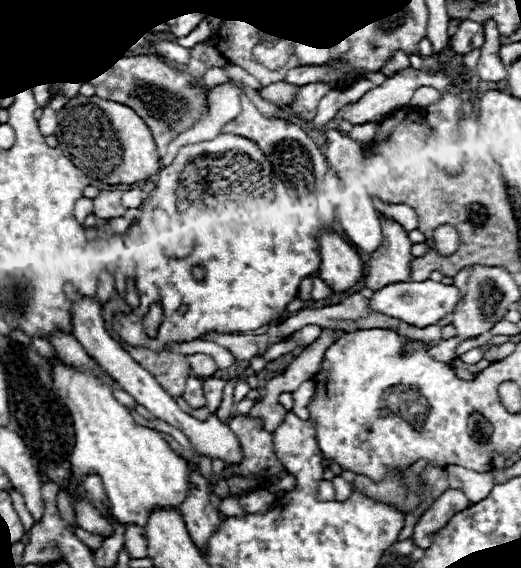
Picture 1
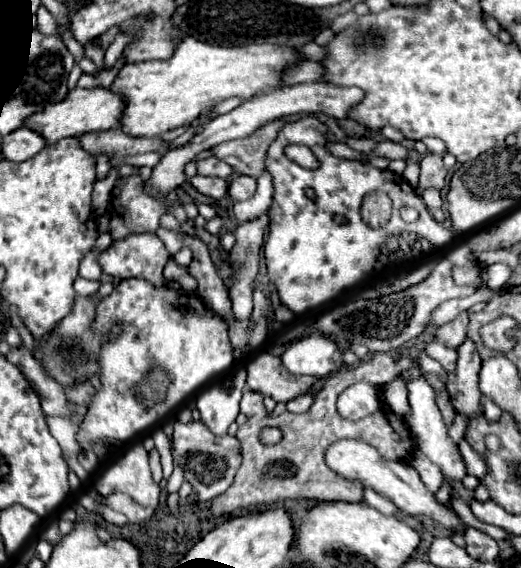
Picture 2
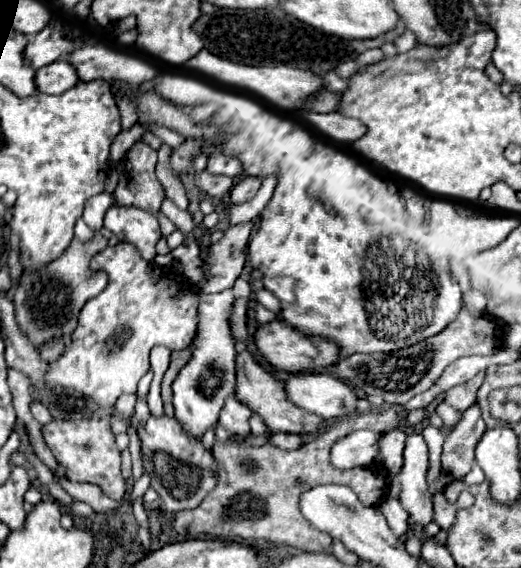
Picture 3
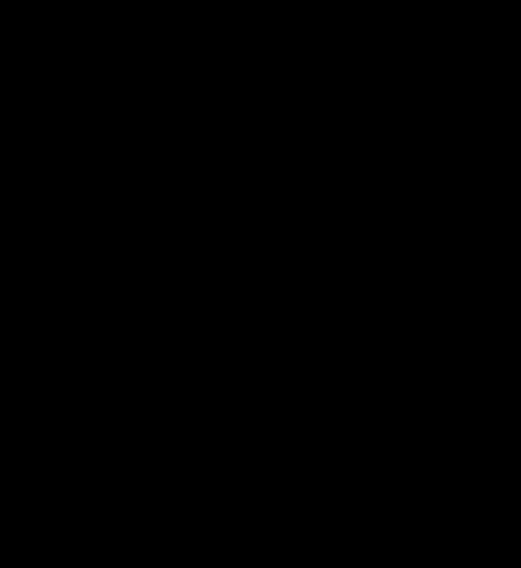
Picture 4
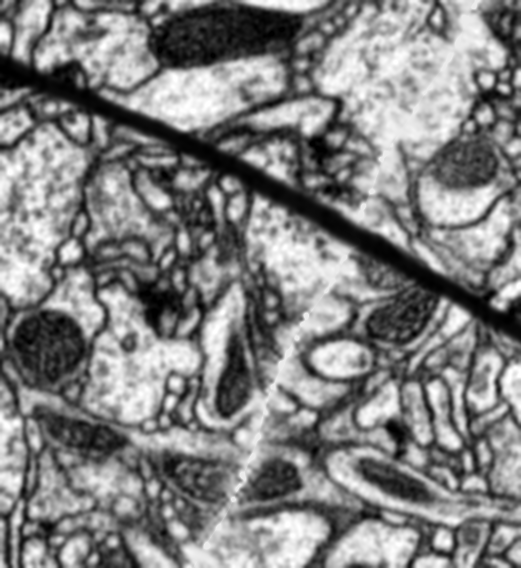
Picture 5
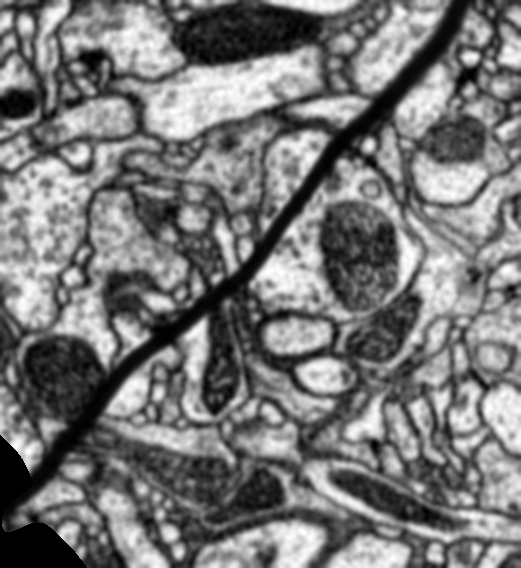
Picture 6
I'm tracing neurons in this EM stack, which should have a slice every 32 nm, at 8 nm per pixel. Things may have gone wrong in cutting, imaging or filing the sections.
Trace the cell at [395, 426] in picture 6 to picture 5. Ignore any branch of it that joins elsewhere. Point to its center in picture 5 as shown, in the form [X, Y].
[417, 416]

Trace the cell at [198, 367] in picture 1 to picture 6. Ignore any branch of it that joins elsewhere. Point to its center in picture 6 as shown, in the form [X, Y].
[242, 225]

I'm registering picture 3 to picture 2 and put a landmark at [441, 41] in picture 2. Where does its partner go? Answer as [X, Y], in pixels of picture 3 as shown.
[447, 88]

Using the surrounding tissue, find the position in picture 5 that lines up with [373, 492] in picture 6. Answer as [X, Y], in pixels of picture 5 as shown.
[386, 478]

